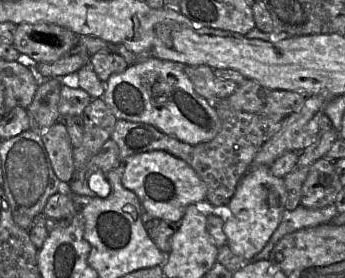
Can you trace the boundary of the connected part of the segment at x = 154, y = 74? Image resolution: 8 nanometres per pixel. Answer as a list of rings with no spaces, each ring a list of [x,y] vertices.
[[[149,56],[122,73],[111,75],[105,82],[102,99],[117,119],[152,125],[190,145],[208,142],[220,132],[221,122],[213,103],[195,91],[183,66]]]

